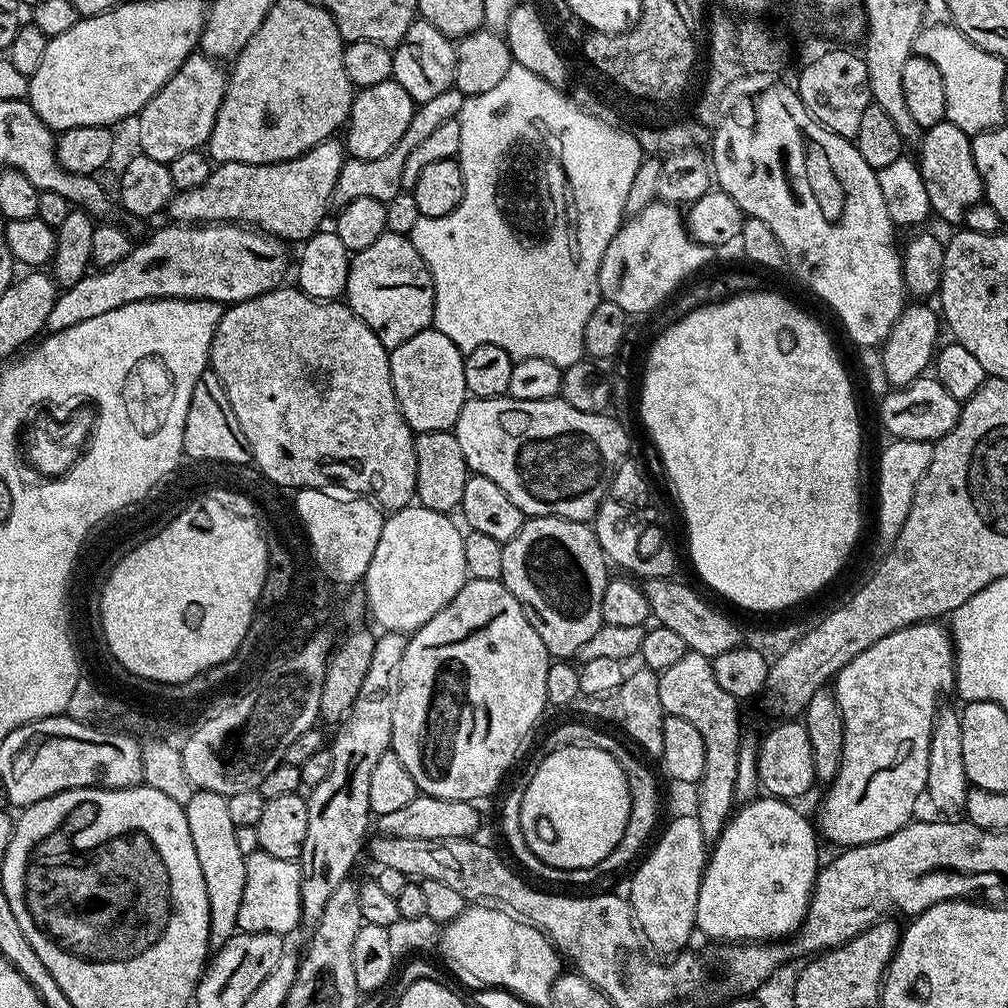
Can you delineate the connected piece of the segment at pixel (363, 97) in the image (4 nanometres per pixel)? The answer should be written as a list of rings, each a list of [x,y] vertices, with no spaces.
[[[395,78],[386,82],[378,82],[378,86],[366,86],[359,89],[352,97],[352,109],[348,115],[346,133],[346,152],[353,160],[369,160],[382,158],[386,150],[390,150],[406,134],[406,126],[410,126],[410,118],[414,111],[414,102],[406,90]]]

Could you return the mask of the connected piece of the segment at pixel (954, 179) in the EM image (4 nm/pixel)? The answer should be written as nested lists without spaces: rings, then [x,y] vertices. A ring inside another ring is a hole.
[[[943,119],[921,135],[918,151],[920,173],[926,182],[926,194],[930,194],[934,216],[948,224],[956,224],[952,226],[963,225],[966,210],[985,199],[984,179],[978,174],[974,162],[972,136]]]

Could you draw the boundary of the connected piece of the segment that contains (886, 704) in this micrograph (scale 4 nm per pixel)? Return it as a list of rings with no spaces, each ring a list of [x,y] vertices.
[[[925,622],[923,624],[911,624],[902,630],[894,630],[894,634],[886,634],[870,650],[862,650],[854,662],[850,662],[834,677],[834,691],[836,701],[842,710],[842,722],[844,723],[844,749],[842,750],[842,762],[838,774],[827,785],[824,801],[820,804],[820,824],[818,820],[818,832],[832,844],[840,844],[841,849],[853,848],[859,844],[869,844],[875,840],[886,838],[890,834],[897,832],[903,824],[909,823],[913,819],[912,811],[916,808],[916,803],[922,800],[926,792],[926,770],[930,762],[930,734],[934,726],[934,718],[941,707],[940,695],[943,692],[951,693],[956,686],[956,649],[952,642],[951,631],[947,627],[943,628],[940,622]]]

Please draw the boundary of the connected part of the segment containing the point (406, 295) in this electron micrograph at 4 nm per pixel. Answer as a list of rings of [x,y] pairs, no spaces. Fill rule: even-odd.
[[[387,231],[374,246],[355,253],[344,296],[352,313],[374,330],[378,342],[386,349],[402,346],[402,342],[410,342],[414,334],[433,327],[434,282],[422,254],[418,254],[409,237]]]

